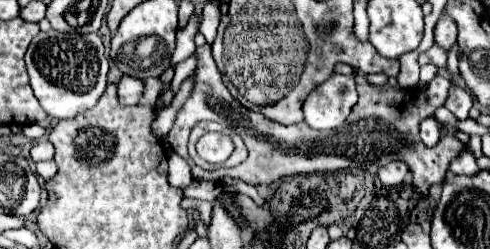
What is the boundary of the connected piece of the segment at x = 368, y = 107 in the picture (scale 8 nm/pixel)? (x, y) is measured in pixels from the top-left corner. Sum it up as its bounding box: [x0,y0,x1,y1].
[168,45,464,199]

